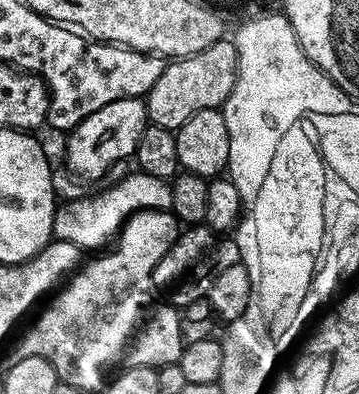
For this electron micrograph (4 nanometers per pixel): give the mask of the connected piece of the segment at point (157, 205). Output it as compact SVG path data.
M133 173L99 194L90 192L80 199L63 201L54 212L54 238L59 242L78 246L83 252L98 252L117 239L126 219L131 218L138 210L170 210L170 182L151 174Z

